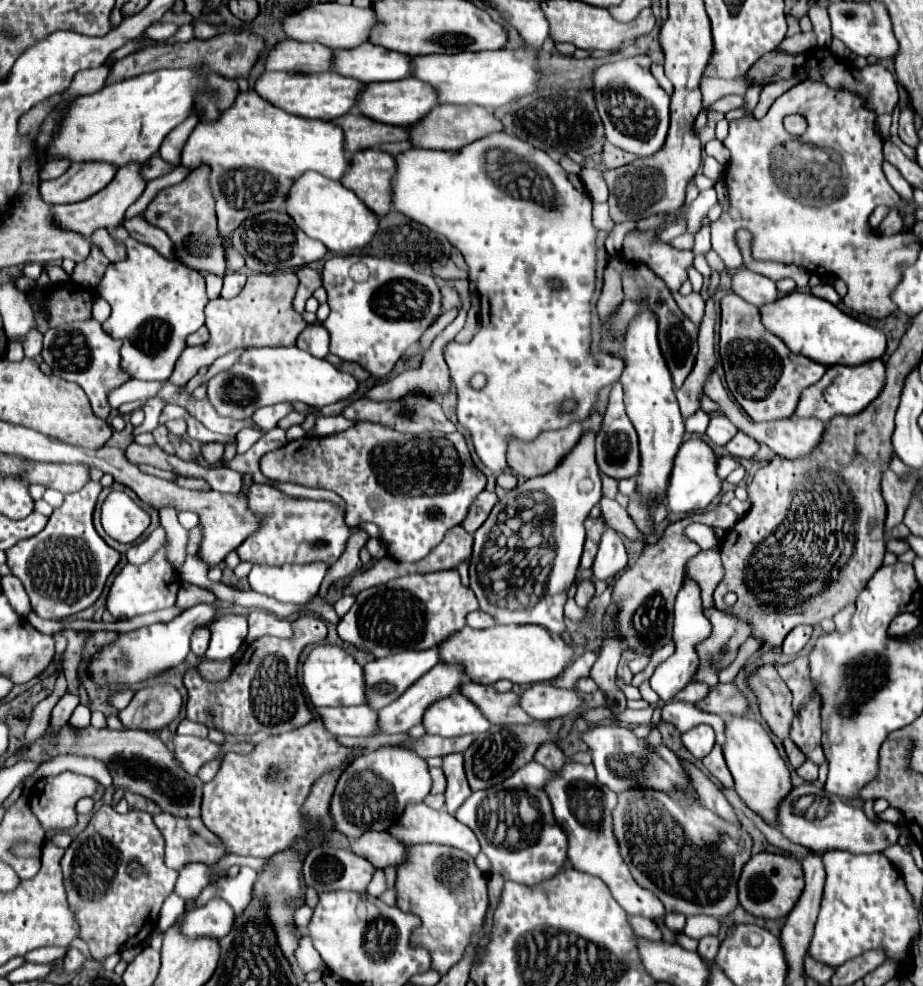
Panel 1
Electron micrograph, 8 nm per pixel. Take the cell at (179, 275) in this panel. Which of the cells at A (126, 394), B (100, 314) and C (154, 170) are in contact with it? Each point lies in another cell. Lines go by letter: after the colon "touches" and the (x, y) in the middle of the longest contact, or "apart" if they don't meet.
A: touches (145, 379)
B: touches (108, 304)
C: apart

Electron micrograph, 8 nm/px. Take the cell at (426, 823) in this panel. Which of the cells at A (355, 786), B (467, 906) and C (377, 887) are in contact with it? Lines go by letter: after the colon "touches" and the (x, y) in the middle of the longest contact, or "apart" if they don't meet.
A: touches (402, 813)
B: touches (444, 845)
C: apart

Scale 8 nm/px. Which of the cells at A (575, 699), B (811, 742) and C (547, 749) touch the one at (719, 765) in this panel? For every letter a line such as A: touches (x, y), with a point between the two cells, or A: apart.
A: apart
B: apart
C: apart

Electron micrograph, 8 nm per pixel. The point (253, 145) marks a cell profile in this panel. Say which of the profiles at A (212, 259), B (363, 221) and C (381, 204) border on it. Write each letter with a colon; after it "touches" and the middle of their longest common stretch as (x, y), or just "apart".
A: touches (213, 197)
B: touches (301, 176)
C: touches (347, 170)

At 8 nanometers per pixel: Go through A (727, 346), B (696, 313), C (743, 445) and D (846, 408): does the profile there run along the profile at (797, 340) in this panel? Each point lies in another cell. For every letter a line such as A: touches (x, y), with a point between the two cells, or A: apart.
A: touches (786, 344)
B: apart
C: apart
D: touches (855, 365)

